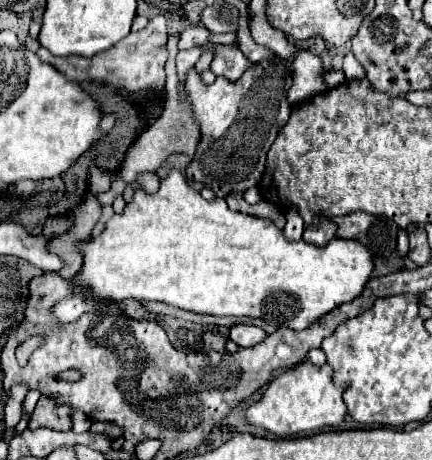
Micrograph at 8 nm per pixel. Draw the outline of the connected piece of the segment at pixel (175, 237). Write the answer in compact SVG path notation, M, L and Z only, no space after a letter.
M172 171L166 179L162 179L160 189L154 195L134 191L134 201L126 205L124 213L114 215L108 221L106 231L98 239L82 243L80 249L84 253L84 265L76 283L86 289L92 301L86 301L82 295L70 295L58 301L54 305L54 315L62 323L76 321L78 315L92 311L96 303L138 299L162 301L194 313L258 317L268 325L300 331L342 303L360 297L374 271L372 251L356 239L334 237L326 247L304 243L304 239L288 241L282 235L282 229L278 229L270 219L230 211L226 201L220 197L206 201L178 171Z

